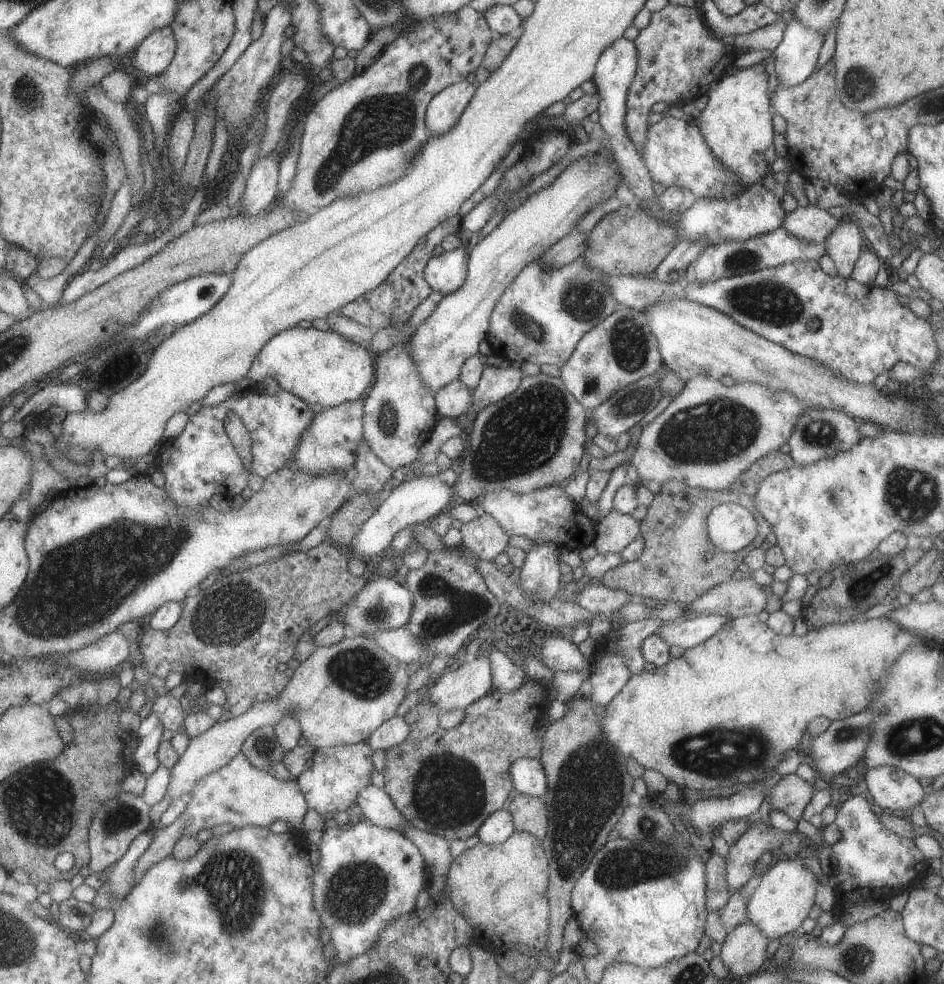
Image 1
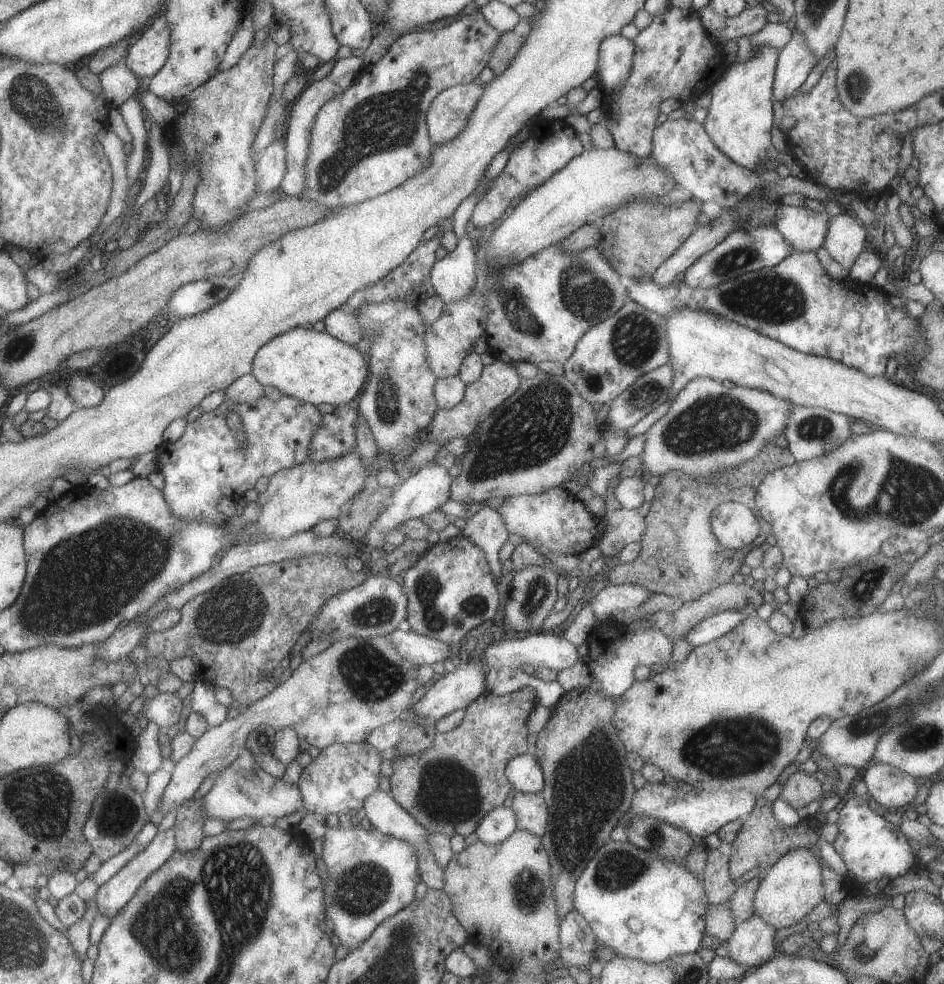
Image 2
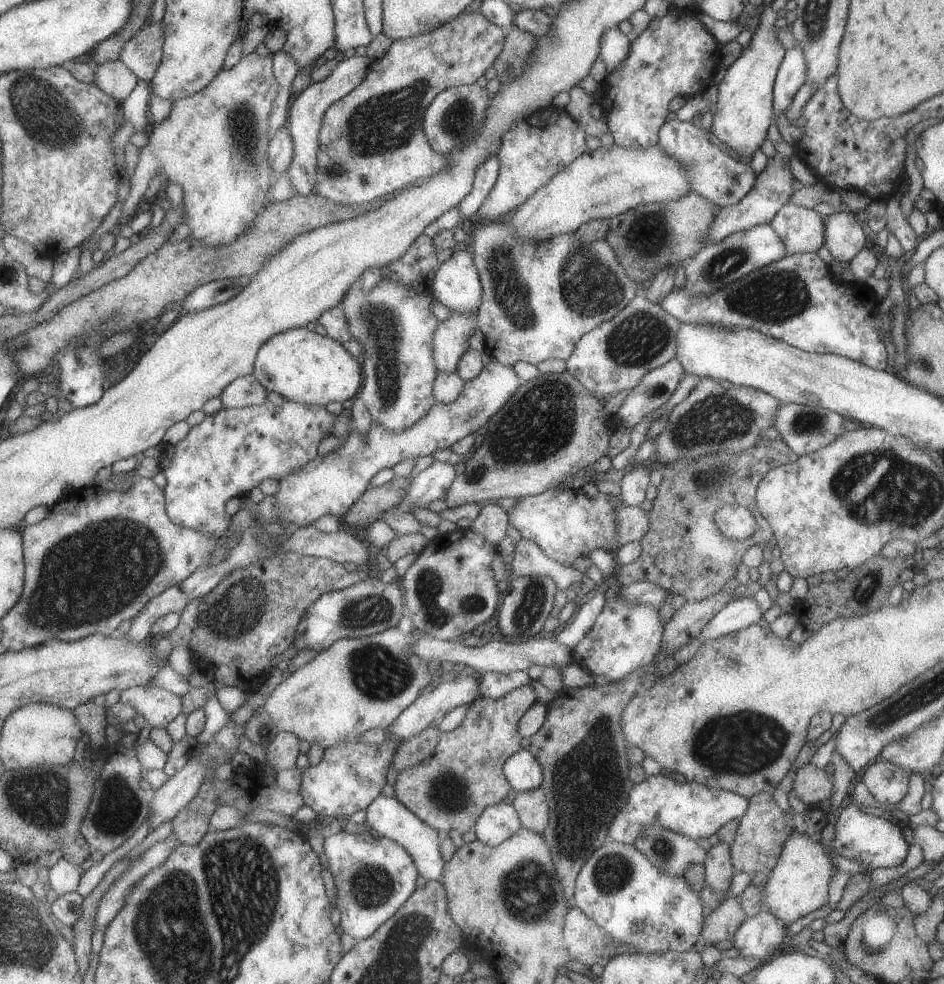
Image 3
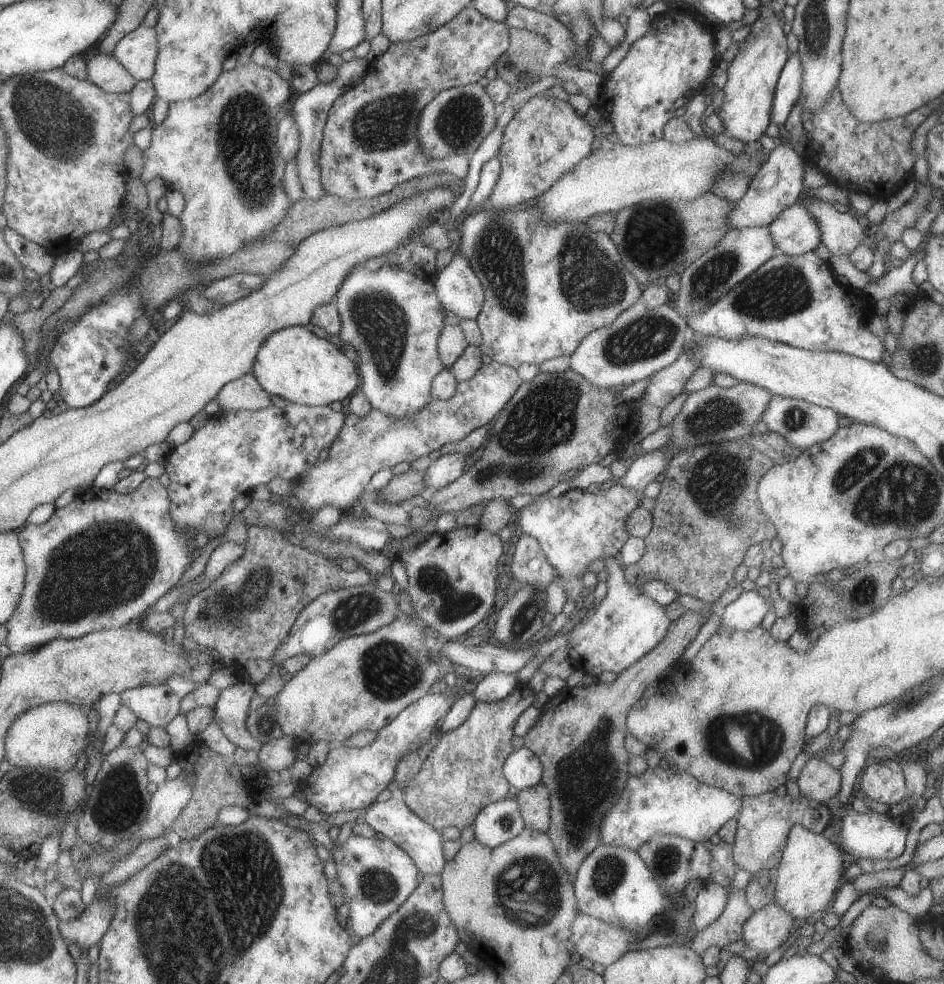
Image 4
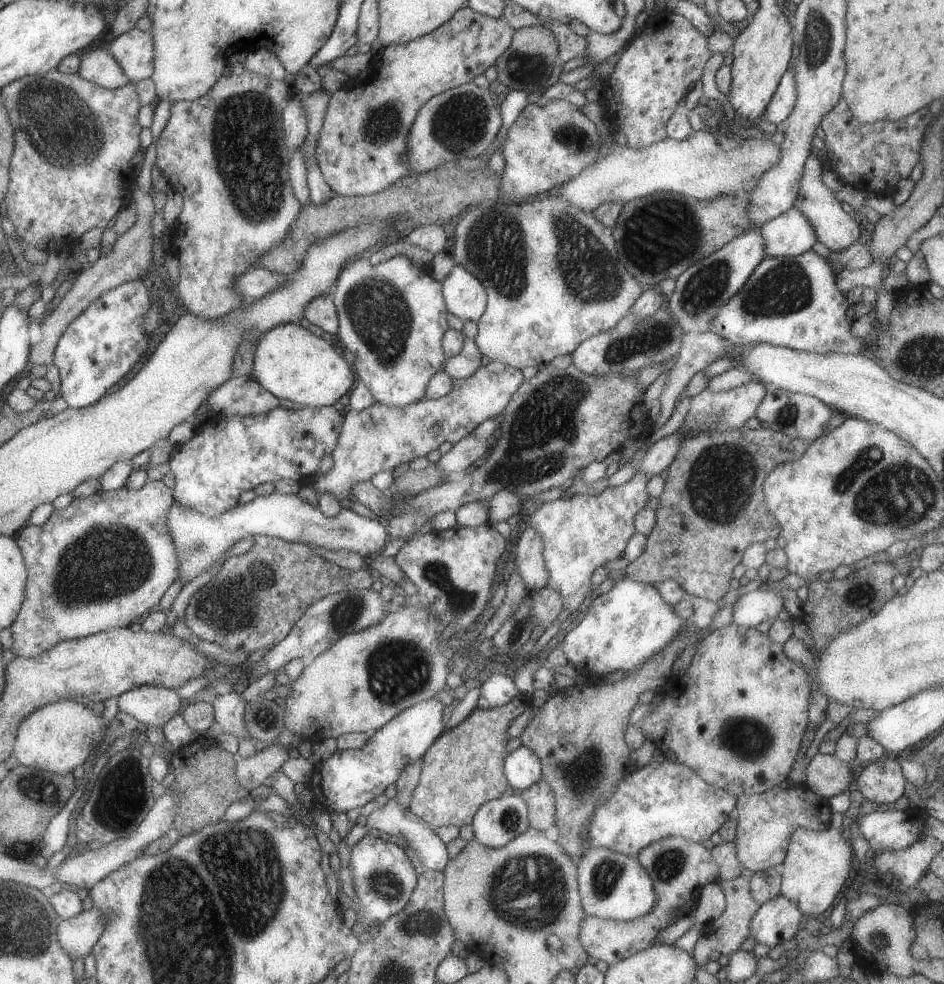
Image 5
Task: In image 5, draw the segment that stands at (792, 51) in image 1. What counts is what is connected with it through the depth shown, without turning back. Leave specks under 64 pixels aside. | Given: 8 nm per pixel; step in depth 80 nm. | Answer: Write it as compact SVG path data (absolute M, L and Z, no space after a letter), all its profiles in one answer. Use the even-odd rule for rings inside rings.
M787 69L782 74L773 96L765 105L765 110L762 112L763 120L772 122L776 126L781 125L793 108L796 99L795 87L794 70Z

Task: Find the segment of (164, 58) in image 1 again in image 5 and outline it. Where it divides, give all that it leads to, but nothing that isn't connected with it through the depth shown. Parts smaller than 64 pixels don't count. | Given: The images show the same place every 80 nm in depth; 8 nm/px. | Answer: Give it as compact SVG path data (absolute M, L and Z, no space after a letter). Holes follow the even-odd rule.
M137 27L130 28L117 35L106 48L129 81L136 83L150 78L153 70L150 32L143 32Z

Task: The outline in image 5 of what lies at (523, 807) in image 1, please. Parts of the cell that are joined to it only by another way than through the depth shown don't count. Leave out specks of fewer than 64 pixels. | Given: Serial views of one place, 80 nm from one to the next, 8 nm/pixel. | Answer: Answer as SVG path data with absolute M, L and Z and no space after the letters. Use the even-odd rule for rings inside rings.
M541 778L522 789L520 795L528 808L528 821L531 828L545 831L556 824L554 792L545 780Z

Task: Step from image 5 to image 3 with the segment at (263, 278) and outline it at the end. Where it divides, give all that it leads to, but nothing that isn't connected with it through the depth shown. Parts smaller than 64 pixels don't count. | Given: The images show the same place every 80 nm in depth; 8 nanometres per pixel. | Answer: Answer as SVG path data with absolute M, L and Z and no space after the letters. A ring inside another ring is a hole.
M233 277L202 284L194 288L181 300L181 313L198 311L227 302L250 282L250 277Z

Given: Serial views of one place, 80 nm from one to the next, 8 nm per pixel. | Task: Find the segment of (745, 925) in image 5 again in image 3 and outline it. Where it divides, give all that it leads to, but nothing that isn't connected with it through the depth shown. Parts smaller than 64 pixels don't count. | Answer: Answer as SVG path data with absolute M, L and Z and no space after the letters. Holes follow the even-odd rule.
M736 896L722 900L717 909L705 916L701 932L691 949L699 953L705 946L732 940L737 927L744 920L744 912Z

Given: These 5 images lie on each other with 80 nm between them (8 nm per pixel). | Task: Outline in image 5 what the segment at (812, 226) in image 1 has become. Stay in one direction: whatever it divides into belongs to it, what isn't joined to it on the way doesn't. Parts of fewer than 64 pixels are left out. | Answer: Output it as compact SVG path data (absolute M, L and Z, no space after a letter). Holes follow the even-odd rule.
M795 208L759 226L765 257L792 257L808 251L816 240L814 228Z

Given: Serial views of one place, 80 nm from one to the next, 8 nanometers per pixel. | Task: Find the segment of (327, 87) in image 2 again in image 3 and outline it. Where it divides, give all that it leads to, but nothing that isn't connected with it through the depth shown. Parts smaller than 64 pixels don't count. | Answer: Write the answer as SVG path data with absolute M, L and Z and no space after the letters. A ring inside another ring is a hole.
M353 55L346 60L342 59L336 64L334 70L326 79L311 83L293 100L285 121L293 143L293 158L286 172L292 188L296 190L297 195L308 195L314 192L317 170L318 132L324 112L333 101L345 96L365 78L370 68L370 63L371 61L367 58L367 55Z

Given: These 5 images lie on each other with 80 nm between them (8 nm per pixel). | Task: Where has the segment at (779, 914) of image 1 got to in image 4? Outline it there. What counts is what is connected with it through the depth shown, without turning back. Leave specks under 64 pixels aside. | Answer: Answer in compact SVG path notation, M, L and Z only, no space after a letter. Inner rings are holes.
M801 825L791 826L785 848L776 866L773 902L796 920L806 919L813 912L817 914L833 900L843 883L847 864L848 858L835 838L825 838L821 833L815 834Z

